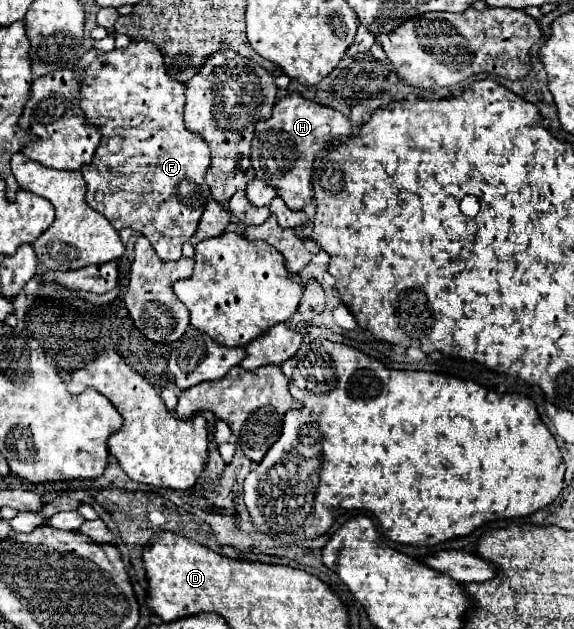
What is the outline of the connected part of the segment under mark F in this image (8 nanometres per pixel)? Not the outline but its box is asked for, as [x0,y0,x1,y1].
[74,41,210,261]

